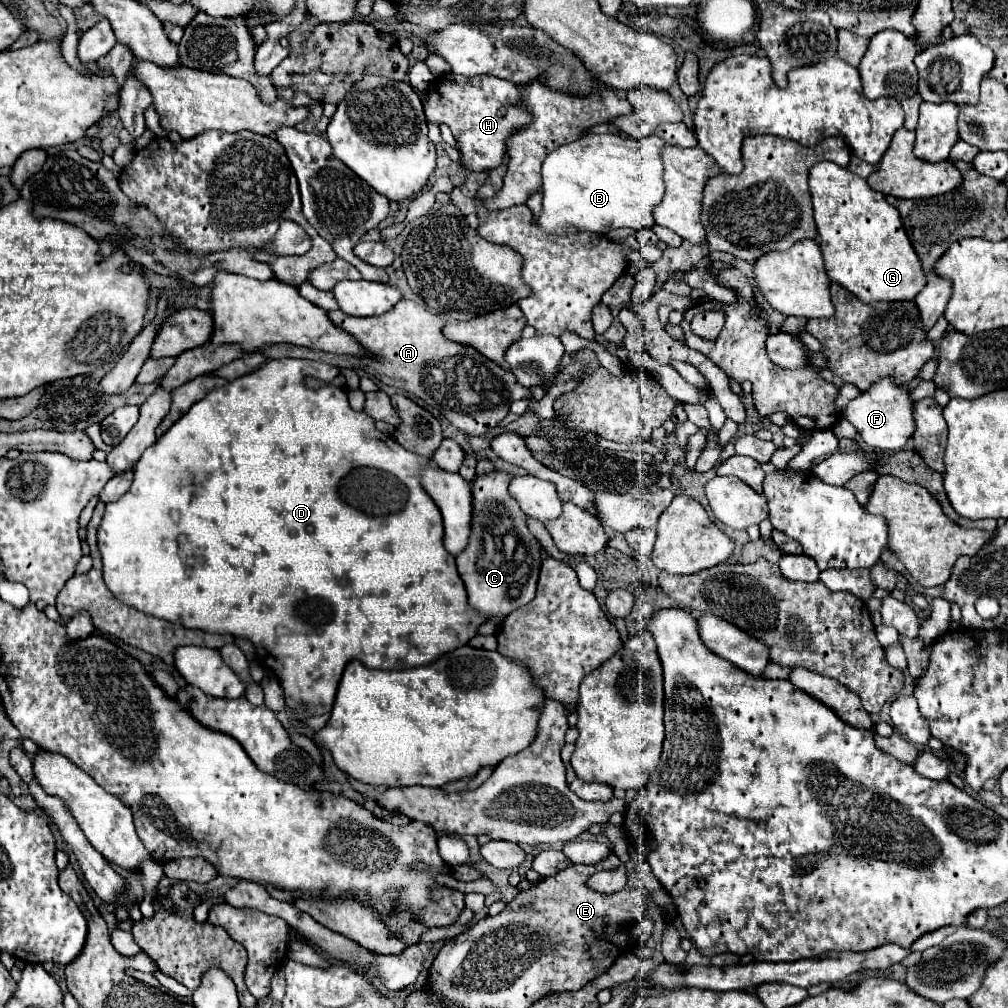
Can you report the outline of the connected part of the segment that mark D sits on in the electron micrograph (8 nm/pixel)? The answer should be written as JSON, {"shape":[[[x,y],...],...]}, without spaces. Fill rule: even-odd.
{"shape":[[[270,359],[258,371],[214,389],[142,453],[136,463],[130,491],[118,501],[106,505],[104,519],[98,529],[104,581],[114,597],[138,611],[152,613],[154,617],[182,627],[230,633],[252,641],[258,661],[276,675],[294,719],[300,719],[296,715],[298,707],[304,707],[308,715],[330,713],[338,681],[350,661],[358,659],[368,669],[412,669],[428,665],[444,653],[466,645],[486,621],[486,617],[482,617],[482,613],[474,613],[466,601],[466,587],[462,585],[462,577],[458,577],[454,557],[444,549],[442,515],[420,485],[420,469],[428,465],[428,459],[406,451],[394,441],[394,437],[380,433],[374,427],[374,419],[364,411],[354,411],[348,405],[346,391],[332,385],[336,375],[338,367],[320,361]],[[306,377],[318,379],[322,385],[312,389],[306,385]]]}

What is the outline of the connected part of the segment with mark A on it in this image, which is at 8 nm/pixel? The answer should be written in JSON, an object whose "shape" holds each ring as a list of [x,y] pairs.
{"shape":[[[402,299],[392,311],[378,317],[352,317],[342,311],[330,311],[328,317],[334,325],[356,337],[374,357],[384,359],[348,359],[348,367],[364,369],[382,383],[416,395],[468,435],[484,435],[494,429],[508,415],[512,401],[530,397],[530,391],[522,387],[510,371],[494,365],[476,349],[470,349],[470,345],[446,339],[442,333],[446,319],[426,311],[414,301]]]}

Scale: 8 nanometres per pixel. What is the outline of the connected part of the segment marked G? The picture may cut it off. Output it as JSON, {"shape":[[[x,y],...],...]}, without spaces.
{"shape":[[[822,161],[810,169],[810,193],[814,203],[814,221],[818,227],[818,245],[824,255],[824,265],[828,277],[840,283],[844,289],[854,293],[860,301],[914,301],[916,293],[926,285],[926,275],[922,271],[922,263],[906,237],[900,213],[892,207],[882,193],[874,191],[866,179],[850,173],[836,163]]]}

